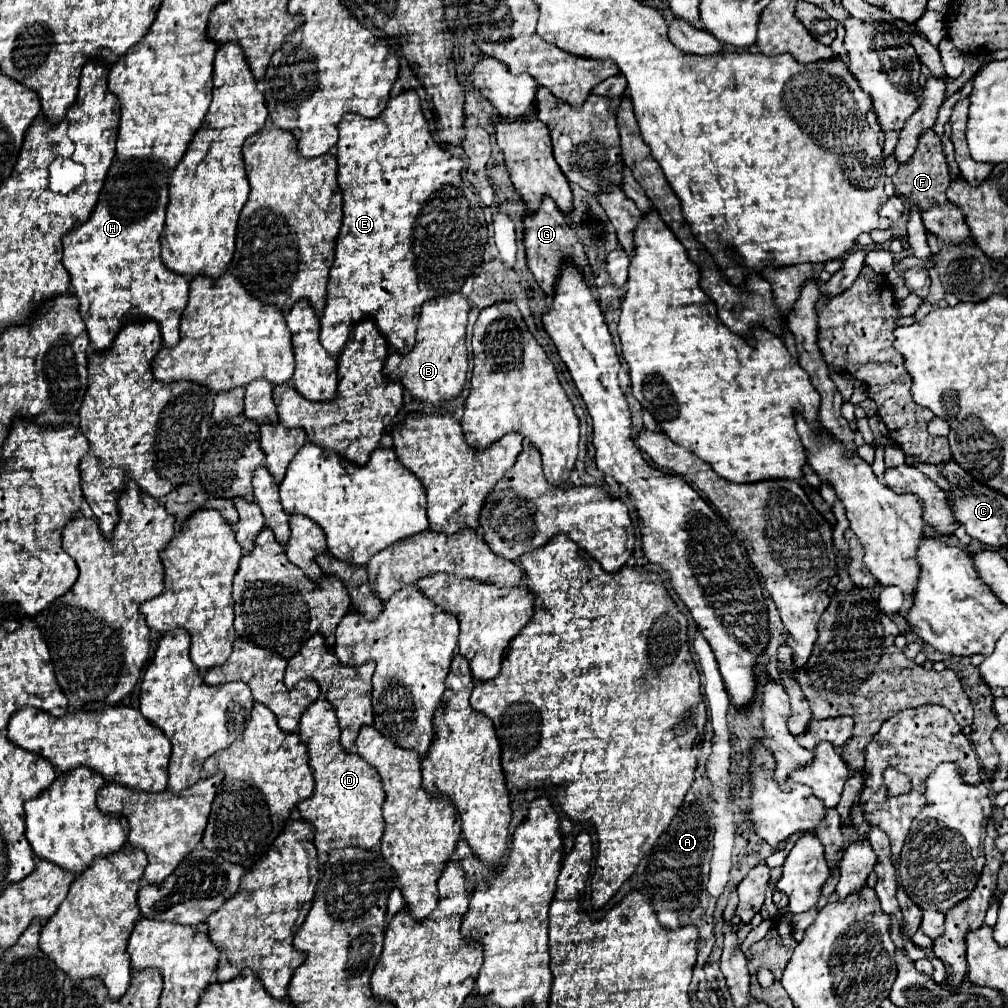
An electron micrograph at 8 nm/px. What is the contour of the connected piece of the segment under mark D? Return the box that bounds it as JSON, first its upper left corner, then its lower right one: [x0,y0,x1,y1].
[298,698,384,854]

